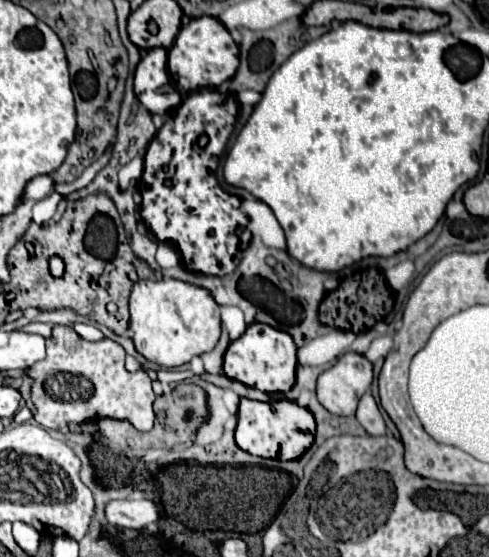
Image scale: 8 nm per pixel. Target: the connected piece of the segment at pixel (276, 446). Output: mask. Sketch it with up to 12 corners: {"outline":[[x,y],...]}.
{"outline":[[290,400],[238,404],[236,444],[296,460],[314,416]]}

